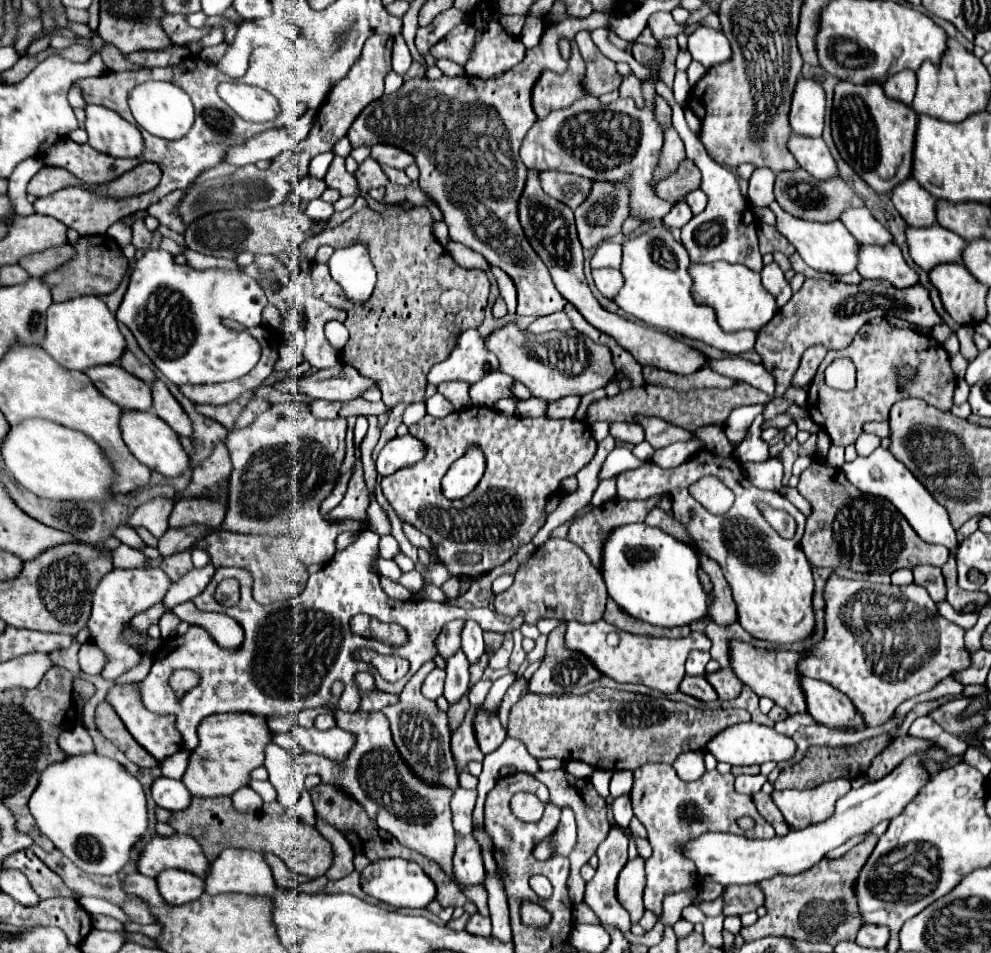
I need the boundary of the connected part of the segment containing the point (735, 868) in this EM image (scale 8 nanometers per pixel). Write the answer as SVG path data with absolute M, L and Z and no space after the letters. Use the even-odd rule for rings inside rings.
M932 746L924 754L908 756L898 768L894 768L888 776L870 782L858 790L850 790L836 804L836 814L822 824L812 824L804 830L790 830L784 838L776 836L772 840L748 840L738 834L728 832L704 832L690 842L682 844L682 854L696 864L696 872L700 880L712 880L722 886L730 884L758 884L776 874L800 874L804 868L812 868L818 864L824 854L840 844L844 844L852 836L860 836L870 832L878 822L896 818L904 806L918 794L918 790L930 780L930 772L922 766L926 758L932 760L948 760L946 752L940 746Z

